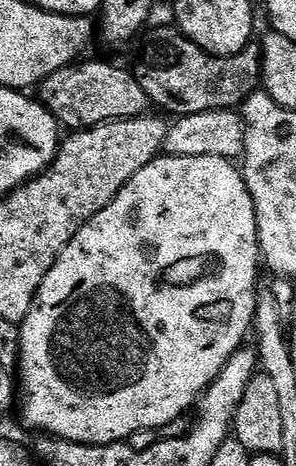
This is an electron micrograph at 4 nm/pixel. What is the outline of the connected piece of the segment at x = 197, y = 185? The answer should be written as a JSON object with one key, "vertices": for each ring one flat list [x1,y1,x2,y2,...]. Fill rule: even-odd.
{"vertices":[[160,156,153,159,149,164,145,164,145,168,141,168,141,172,137,172,137,176,133,176,133,180,129,180,129,184,125,184,125,188,121,188,121,192,118,196,105,208,101,208,101,212,97,212,97,216,93,216,93,220,89,220,85,224,85,228,81,228,81,232,77,232,77,236,73,236,73,240,61,252,61,256,53,264,53,268,49,268,49,276,45,276,41,288,36,292,35,303,29,312,29,316,21,323,20,330,23,331,19,334,17,390,21,395,21,410,23,406,24,420,27,421,33,429,39,430,35,432,42,432,47,436,73,440,74,442,85,444,86,446,108,446,114,442,127,442,135,432,141,432,143,429,157,429,159,426,165,426,171,421,186,415,188,411,190,411,190,406,192,409,192,407,198,403,207,387,214,382,216,376,225,368,227,361,244,345,243,337,246,336,247,329,248,332,252,329,255,320,257,295,257,285,255,286,255,281,259,278,259,266,261,270,259,229,257,228,257,216,255,215,253,196,249,192,247,182,242,176,240,167,236,165,232,159,222,158,221,156,181,156,180,158]]}

